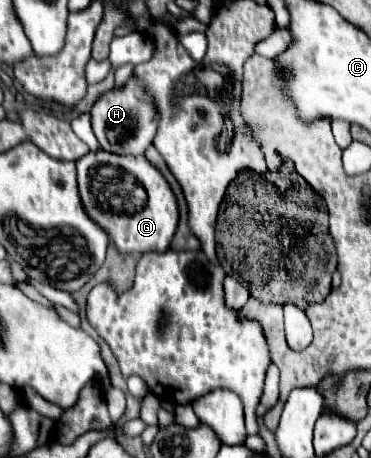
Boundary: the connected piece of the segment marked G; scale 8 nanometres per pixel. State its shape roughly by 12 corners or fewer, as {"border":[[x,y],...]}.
{"border":[[144,155],[78,159],[84,209],[120,253],[170,247],[180,217]]}

